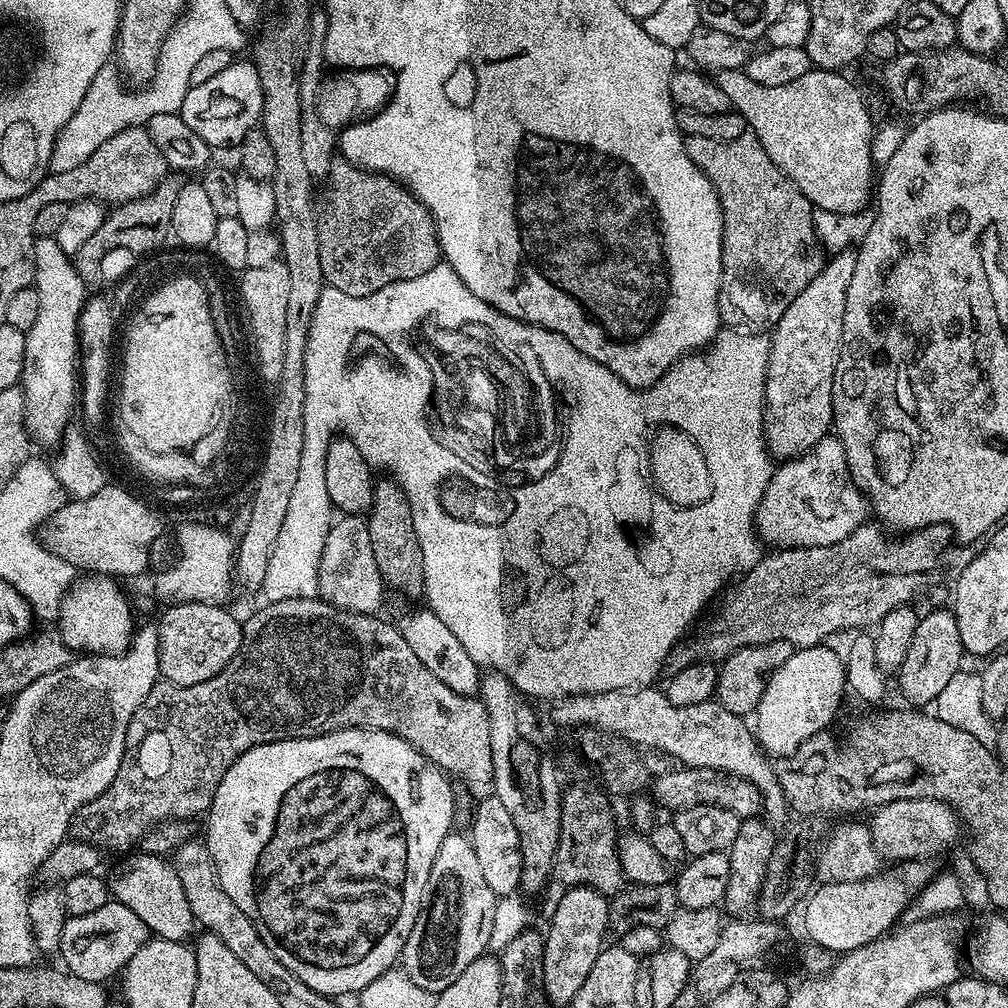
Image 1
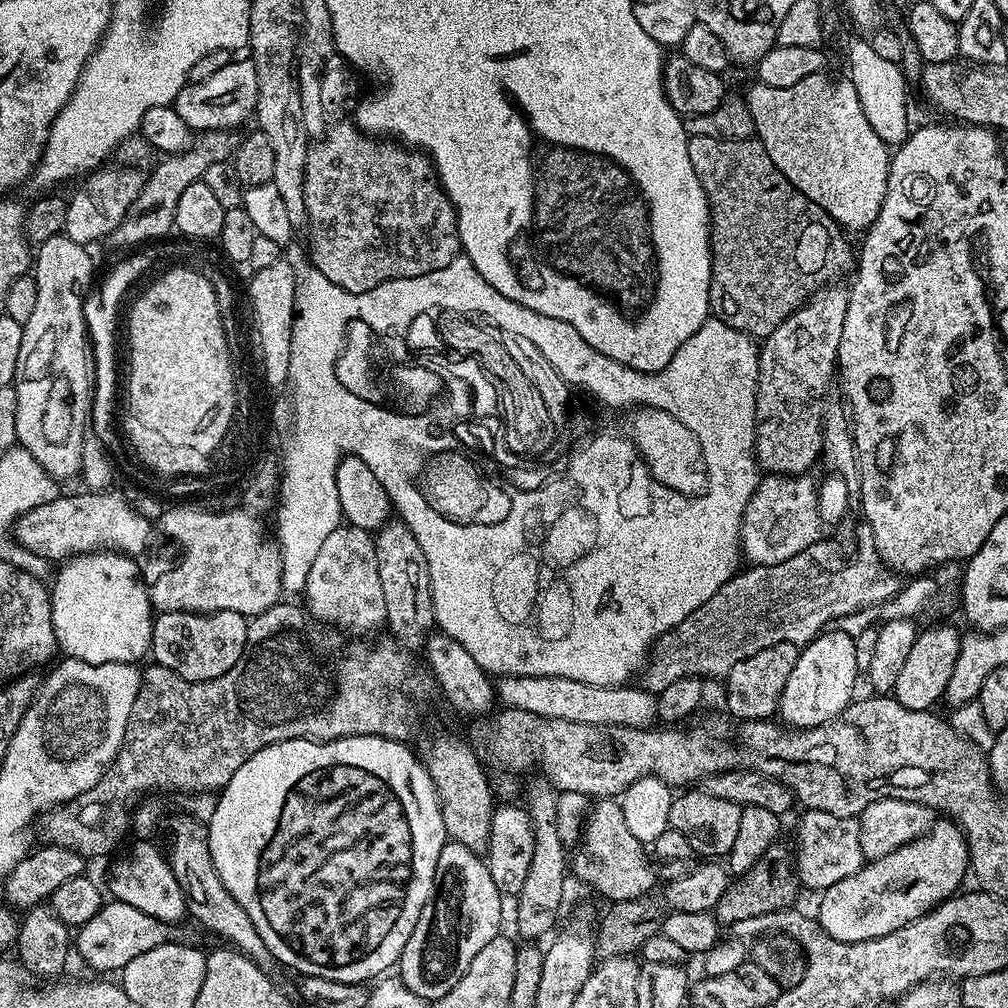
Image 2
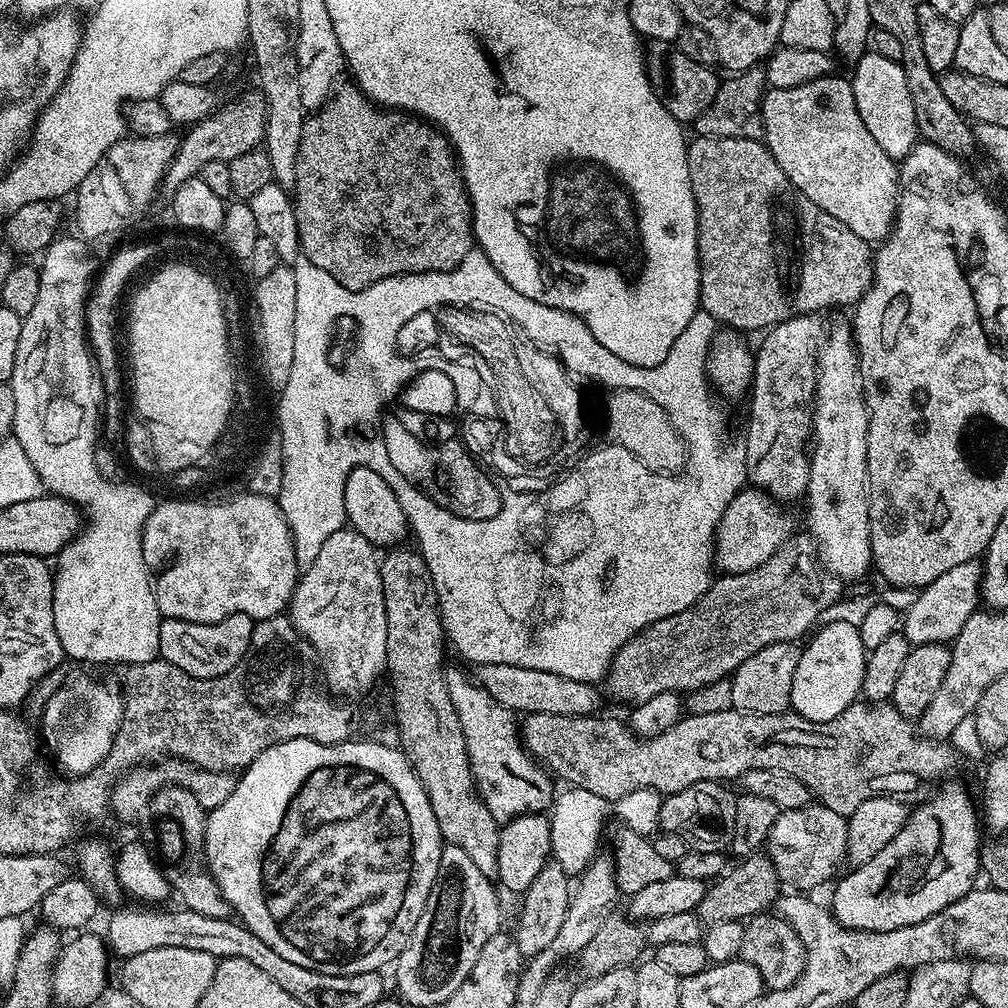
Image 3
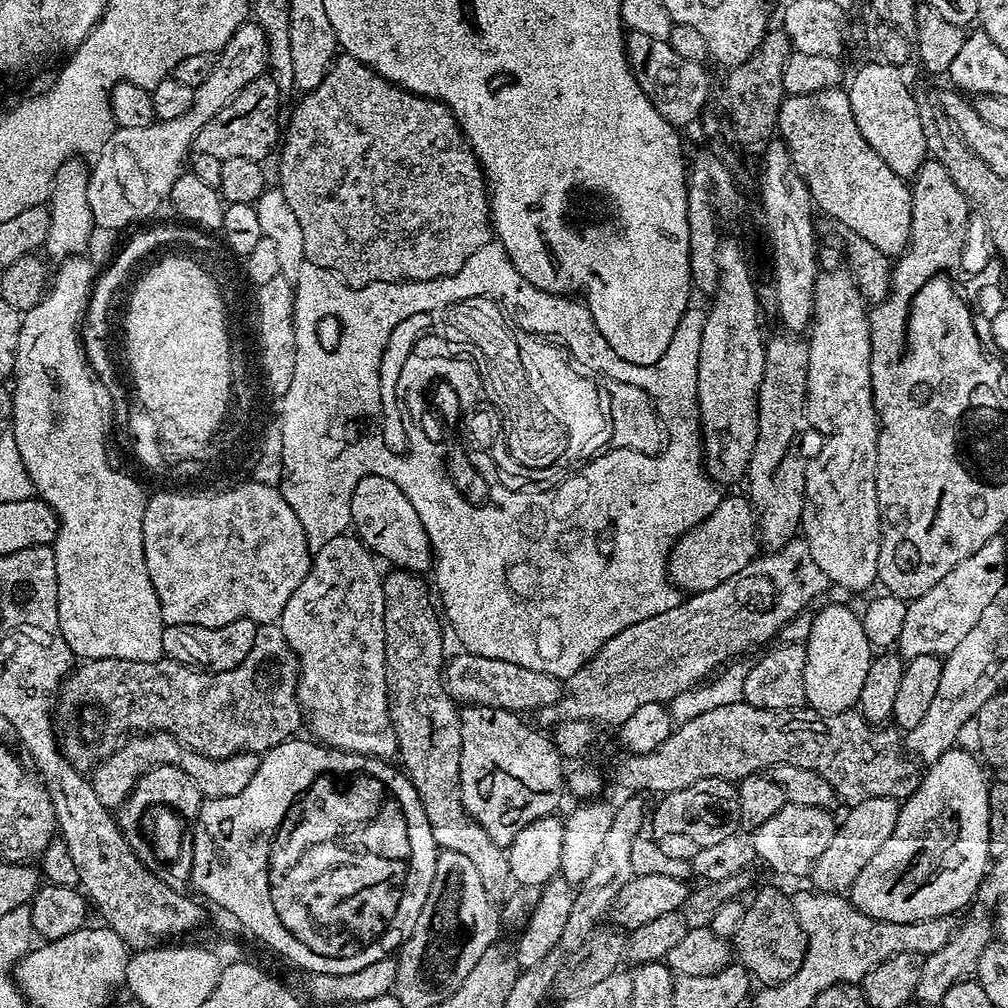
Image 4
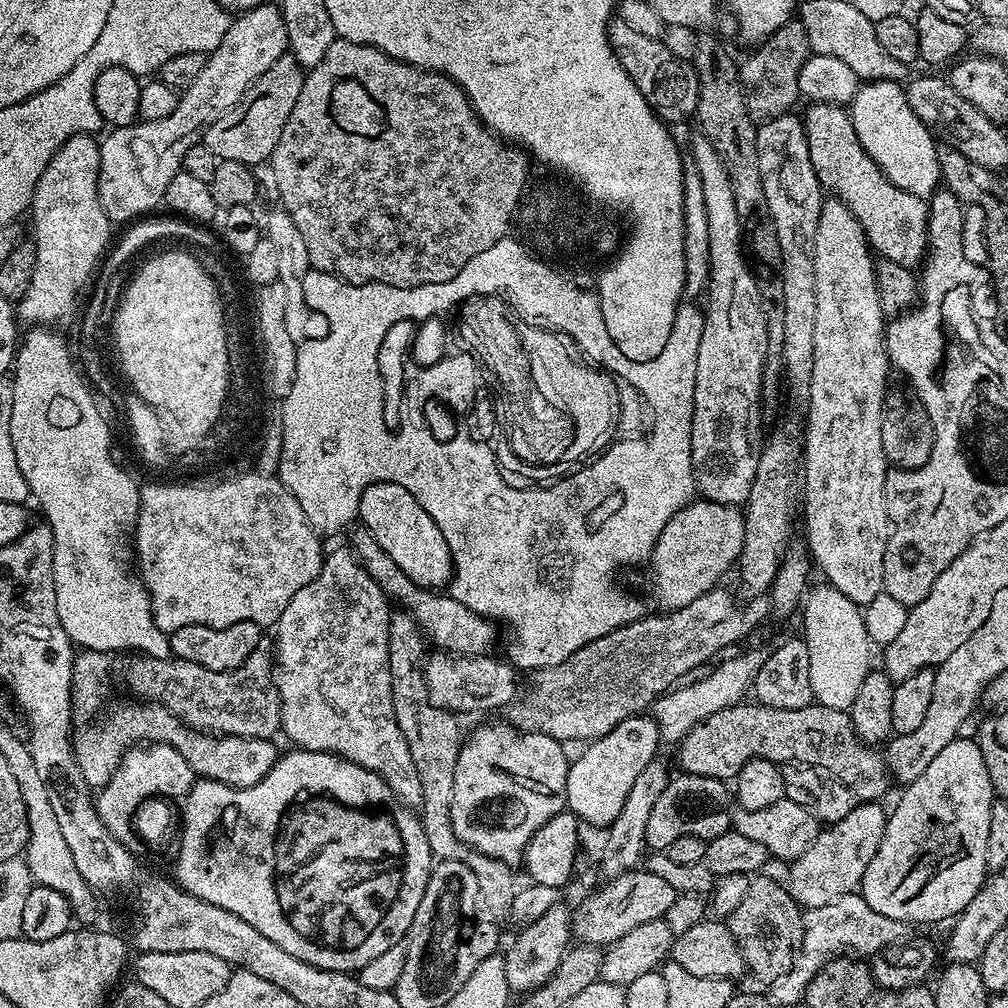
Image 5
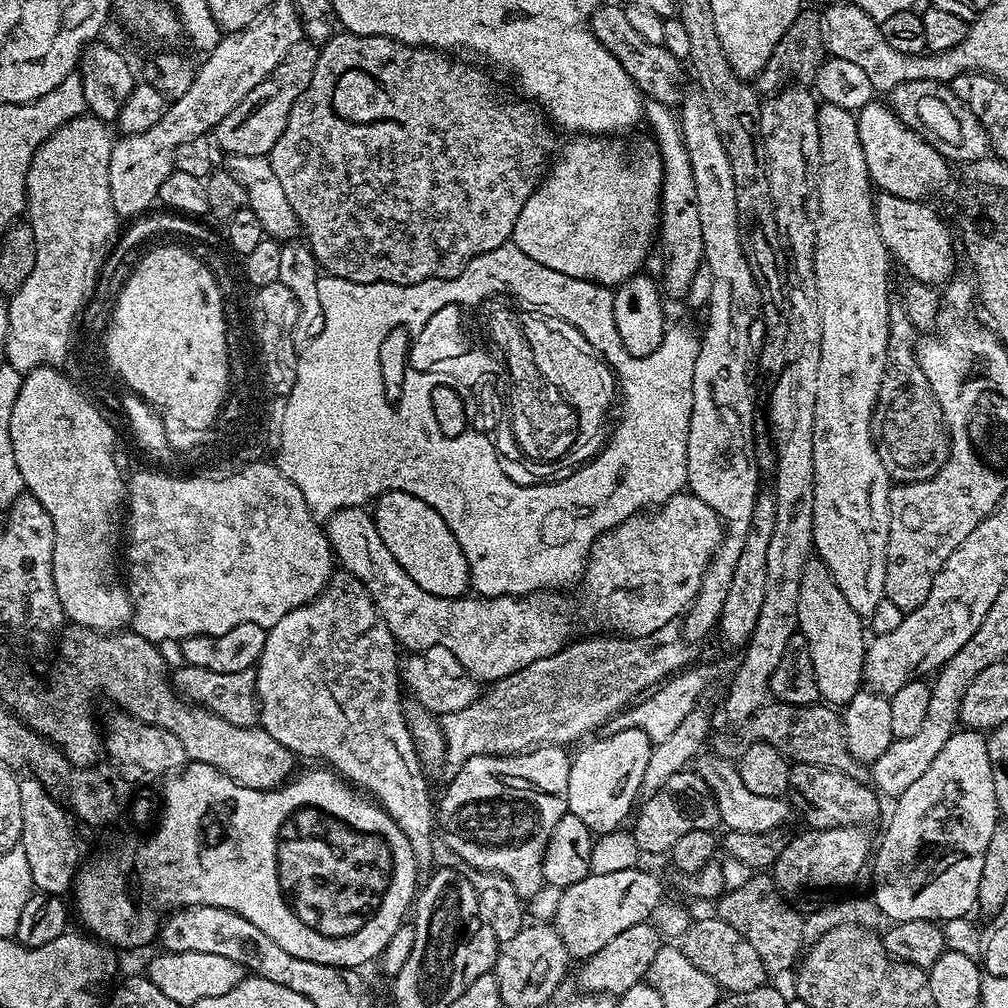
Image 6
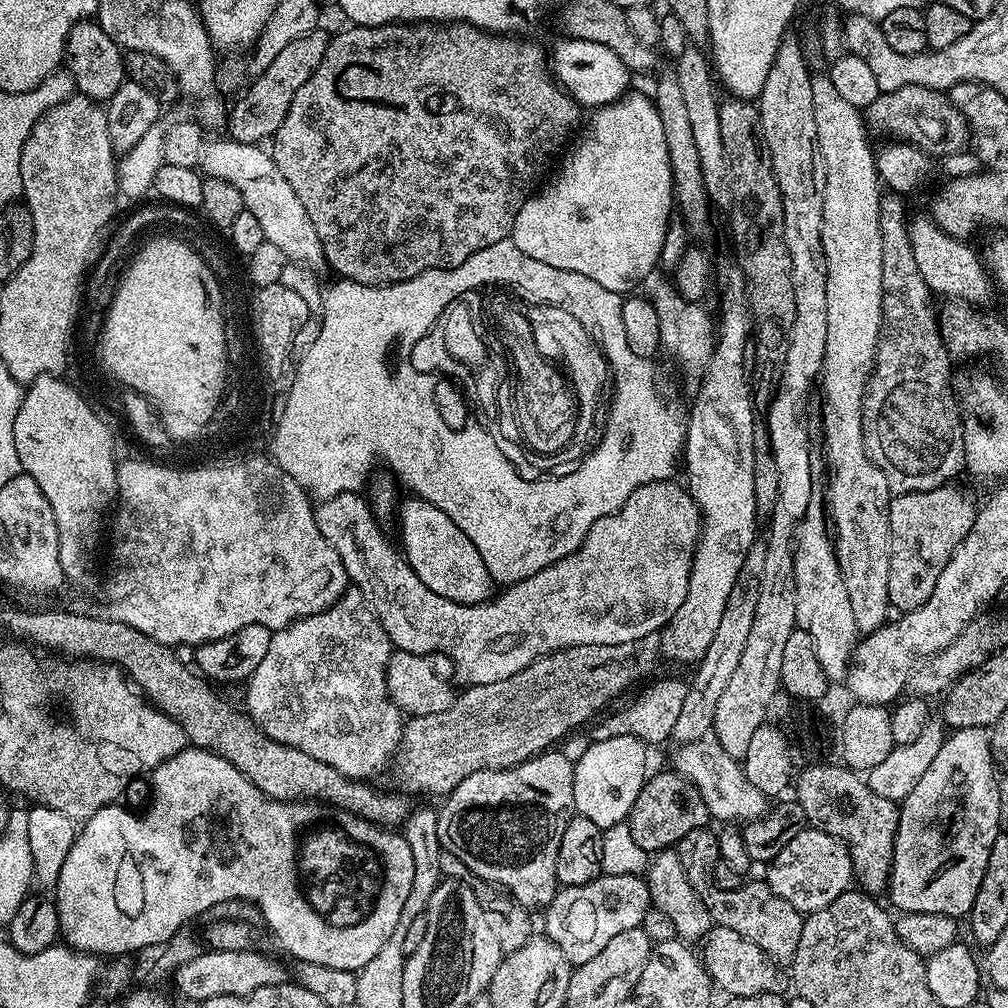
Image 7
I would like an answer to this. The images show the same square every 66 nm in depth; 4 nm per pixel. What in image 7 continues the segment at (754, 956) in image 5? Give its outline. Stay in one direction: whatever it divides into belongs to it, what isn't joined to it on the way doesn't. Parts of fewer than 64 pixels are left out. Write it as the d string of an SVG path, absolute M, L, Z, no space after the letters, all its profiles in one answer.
M763 879L741 883L738 890L729 892L713 891L708 904L708 913L712 916L712 923L717 928L734 930L742 934L758 950L762 950L777 965L791 965L794 954L798 950L798 938L802 938L804 916L786 898L778 898L772 887Z

